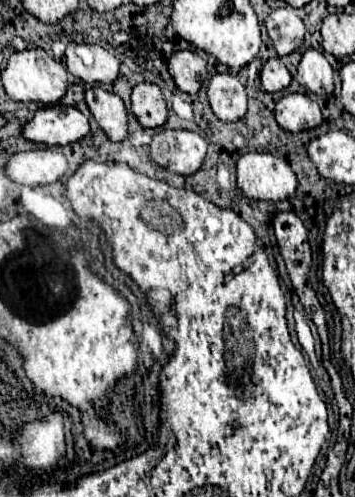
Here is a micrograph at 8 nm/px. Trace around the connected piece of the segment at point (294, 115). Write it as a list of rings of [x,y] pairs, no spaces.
[[[290,93],[284,95],[274,109],[276,121],[284,131],[298,133],[314,129],[322,123],[322,113],[318,103],[314,103],[304,93]]]

